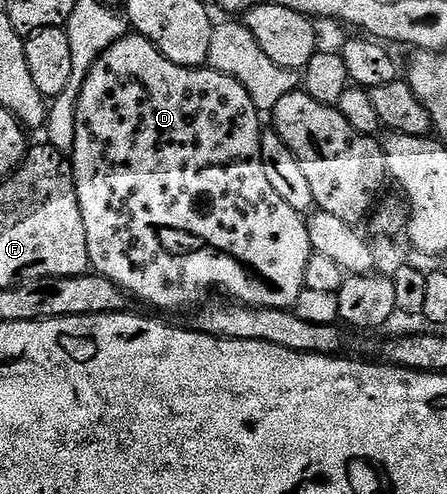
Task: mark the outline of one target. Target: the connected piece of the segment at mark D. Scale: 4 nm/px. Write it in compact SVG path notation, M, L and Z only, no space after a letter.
M127 35L119 38L118 41L112 43L107 49L100 54L92 63L86 77L82 80L82 86L78 92L78 102L76 103L76 123L72 127L74 133L74 157L72 153L72 164L74 167L74 182L76 183L76 195L80 203L80 215L84 215L84 235L88 235L88 255L90 256L90 267L93 272L99 273L101 277L112 279L112 283L116 283L131 298L134 297L138 301L143 301L146 305L151 305L154 309L178 309L181 305L197 306L203 300L209 289L223 289L227 298L233 299L243 305L253 305L256 309L289 309L295 308L294 304L298 301L298 296L304 293L306 284L304 283L304 267L308 267L308 259L312 252L310 248L310 240L308 239L308 227L306 226L306 217L301 213L297 213L292 207L288 207L288 203L284 203L284 199L280 199L280 195L276 195L272 183L268 183L267 177L264 176L264 163L260 163L260 139L262 138L262 130L264 122L261 121L260 111L252 103L252 95L248 95L248 91L244 91L244 87L240 87L240 83L236 83L236 79L232 79L228 75L224 75L220 71L209 67L199 67L197 69L185 69L176 63L169 61L164 54L157 49L148 39L137 35Z

